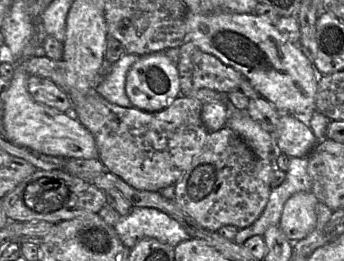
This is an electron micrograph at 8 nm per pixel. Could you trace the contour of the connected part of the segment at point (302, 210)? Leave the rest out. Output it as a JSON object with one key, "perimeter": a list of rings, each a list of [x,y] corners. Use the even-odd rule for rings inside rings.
{"perimeter":[[[312,191],[295,193],[286,201],[279,226],[291,242],[306,238],[314,230],[318,202]]]}

